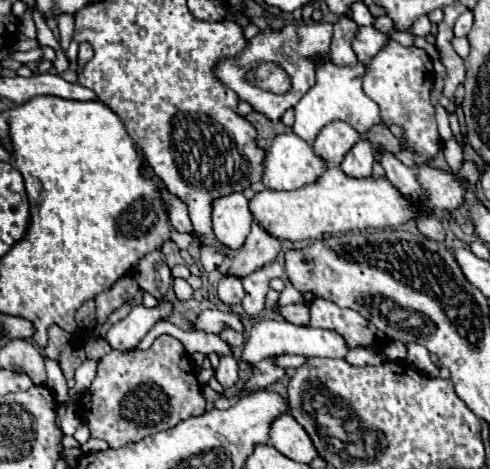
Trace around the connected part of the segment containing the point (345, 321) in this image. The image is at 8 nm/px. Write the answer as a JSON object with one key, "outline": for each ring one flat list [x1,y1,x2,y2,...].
{"outline":[[314,299,310,303,310,327,324,327,338,331,350,349,354,347,368,347,380,349,388,343,386,335,380,333,370,321,350,309,342,309,330,301]]}

